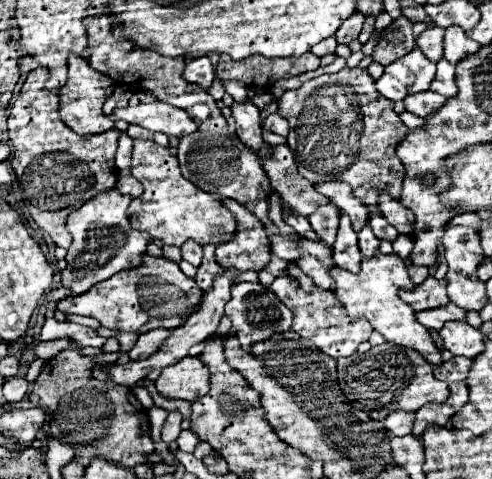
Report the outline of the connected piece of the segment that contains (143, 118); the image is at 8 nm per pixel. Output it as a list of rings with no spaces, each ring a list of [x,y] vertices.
[[[157,100],[117,108],[113,110],[110,118],[113,121],[122,119],[129,124],[143,126],[151,132],[163,132],[167,136],[177,136],[177,138],[183,138],[197,130],[195,122],[181,108],[175,108],[171,104],[161,104]]]

